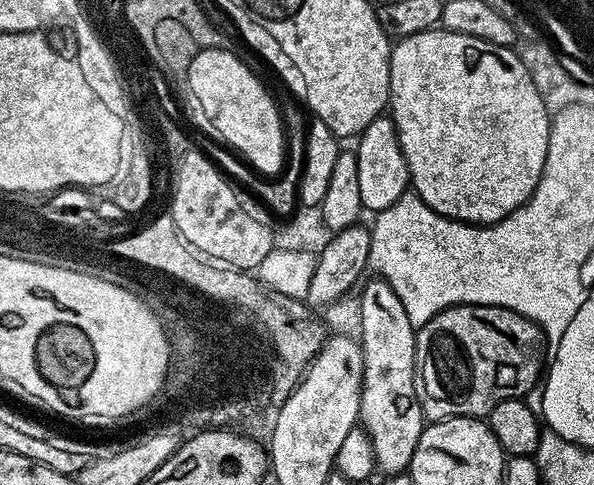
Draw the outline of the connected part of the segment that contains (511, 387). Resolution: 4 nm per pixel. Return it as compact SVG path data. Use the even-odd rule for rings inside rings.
M457 304L455 308L440 311L436 320L442 330L434 331L429 340L424 330L417 331L416 371L422 377L425 417L434 420L449 416L484 418L498 402L527 397L535 384L537 387L546 364L544 329L534 320L504 310L493 322L492 333L484 332L484 312L480 306L470 311L469 305ZM487 348L492 353L484 356ZM464 351L468 351L468 356Z

